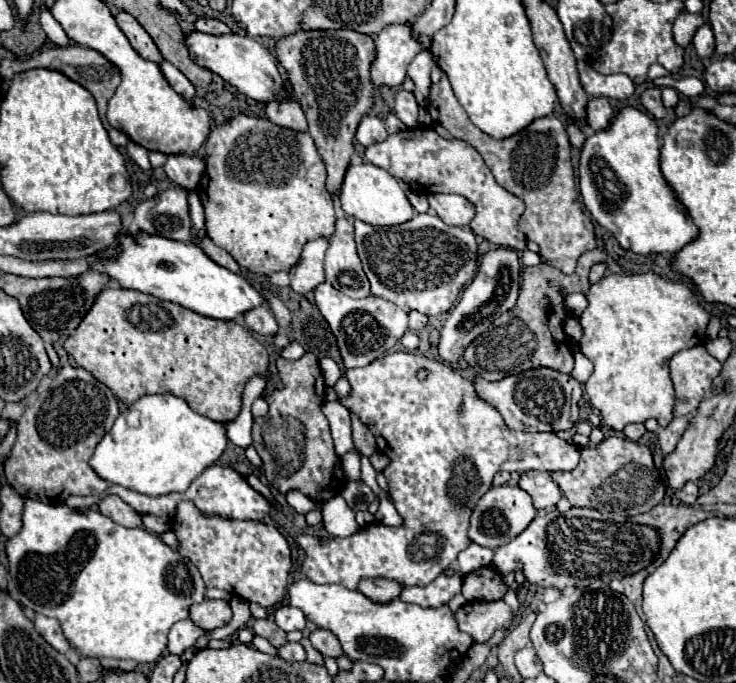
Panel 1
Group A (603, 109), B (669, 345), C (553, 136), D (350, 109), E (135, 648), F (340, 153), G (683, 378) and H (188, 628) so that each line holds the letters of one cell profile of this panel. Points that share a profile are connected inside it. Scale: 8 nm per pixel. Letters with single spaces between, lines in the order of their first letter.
A
B
C
D F
E
G
H

